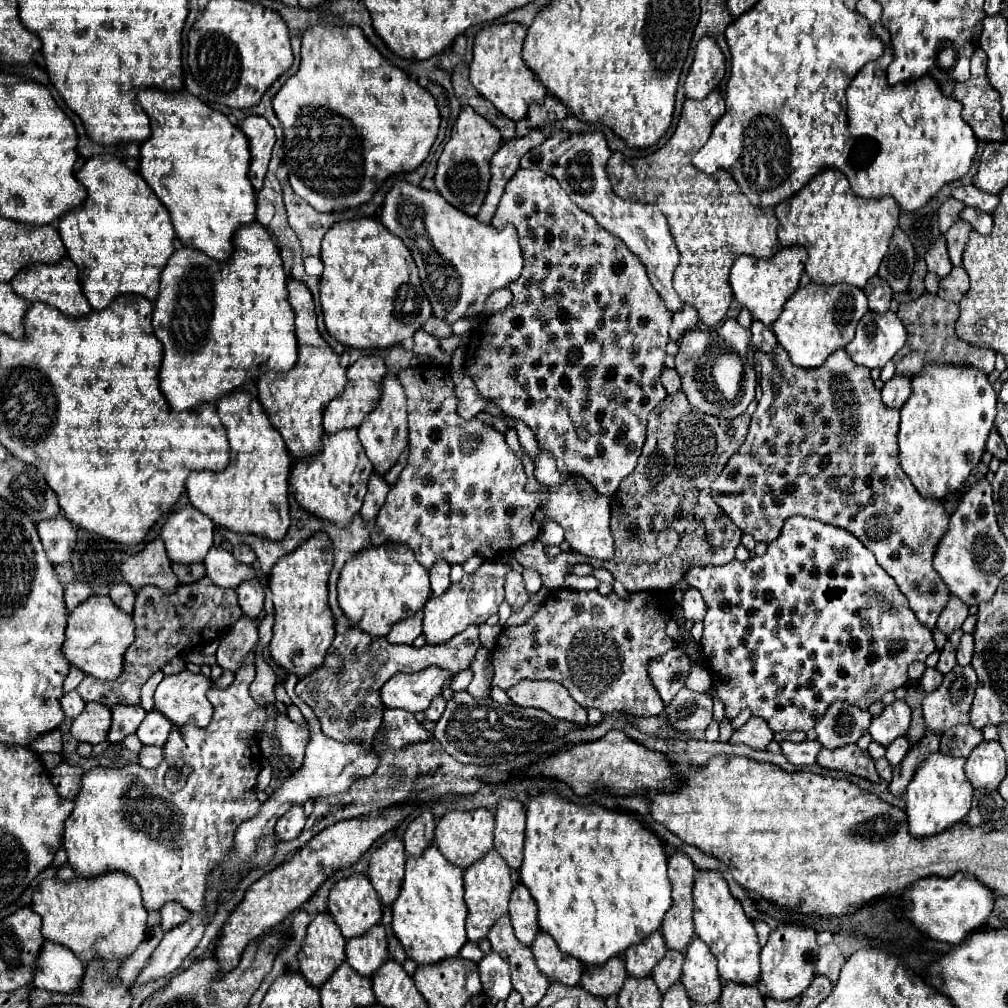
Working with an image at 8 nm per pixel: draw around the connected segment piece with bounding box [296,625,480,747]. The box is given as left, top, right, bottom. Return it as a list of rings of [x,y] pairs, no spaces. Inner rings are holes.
[[[478,625],[464,629],[444,645],[424,645],[420,649],[412,645],[392,645],[386,637],[372,639],[358,627],[350,627],[346,633],[334,637],[320,671],[314,671],[298,681],[296,695],[314,709],[322,723],[324,735],[340,743],[358,743],[362,747],[370,747],[386,709],[380,699],[380,689],[388,679],[392,679],[396,673],[416,673],[430,665],[438,665],[454,673],[464,671],[470,667],[478,647]]]

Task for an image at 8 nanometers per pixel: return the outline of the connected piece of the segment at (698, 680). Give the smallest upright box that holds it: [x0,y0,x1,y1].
[686,663,712,691]

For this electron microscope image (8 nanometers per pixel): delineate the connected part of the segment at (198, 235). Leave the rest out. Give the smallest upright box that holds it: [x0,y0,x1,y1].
[138,89,256,261]

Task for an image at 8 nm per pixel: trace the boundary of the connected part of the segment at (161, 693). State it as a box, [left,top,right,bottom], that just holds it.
[154,669,214,727]

